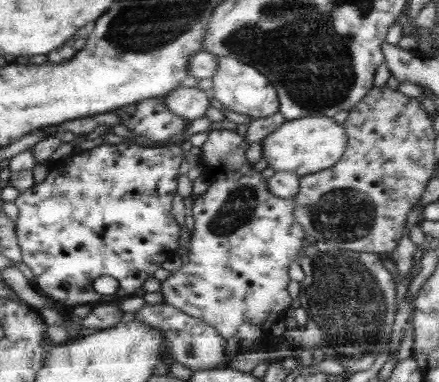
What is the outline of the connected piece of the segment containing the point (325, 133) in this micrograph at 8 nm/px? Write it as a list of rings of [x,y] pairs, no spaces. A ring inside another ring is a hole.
[[[307,116],[306,118],[285,121],[279,128],[261,140],[261,143],[263,145],[262,157],[267,159],[267,167],[272,167],[275,172],[291,171],[300,176],[306,176],[321,170],[326,170],[341,161],[341,159],[345,157],[346,149],[349,145],[349,133],[343,125],[335,123],[333,118]]]

